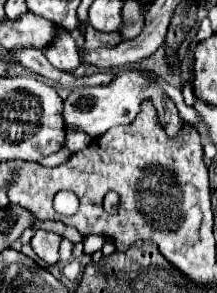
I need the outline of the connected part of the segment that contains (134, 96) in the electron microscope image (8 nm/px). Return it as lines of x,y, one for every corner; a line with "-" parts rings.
121,71
115,75
115,79
111,81
111,85
107,87
79,87
75,91
71,91
71,95
65,99
65,107
63,107
63,119
65,119
65,127
67,129
81,129
87,135
91,135
93,139
103,135
111,125
111,121
121,121
121,123
131,123
135,119
135,115
139,113
139,103
143,99
153,99
159,111
159,121
165,127
167,135
177,135
179,129
185,125
185,121
179,117
175,103
161,91
161,87
157,85
149,85
145,83
147,79
143,77
141,71

